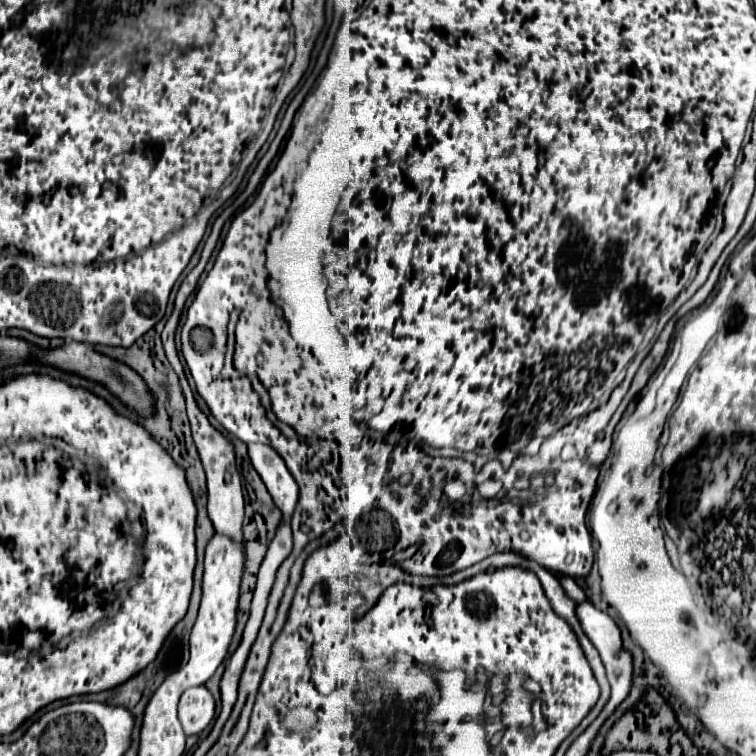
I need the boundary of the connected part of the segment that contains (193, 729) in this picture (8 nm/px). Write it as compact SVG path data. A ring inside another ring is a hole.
M195 686L183 692L179 700L179 720L185 736L201 734L215 716L215 700L205 686Z

